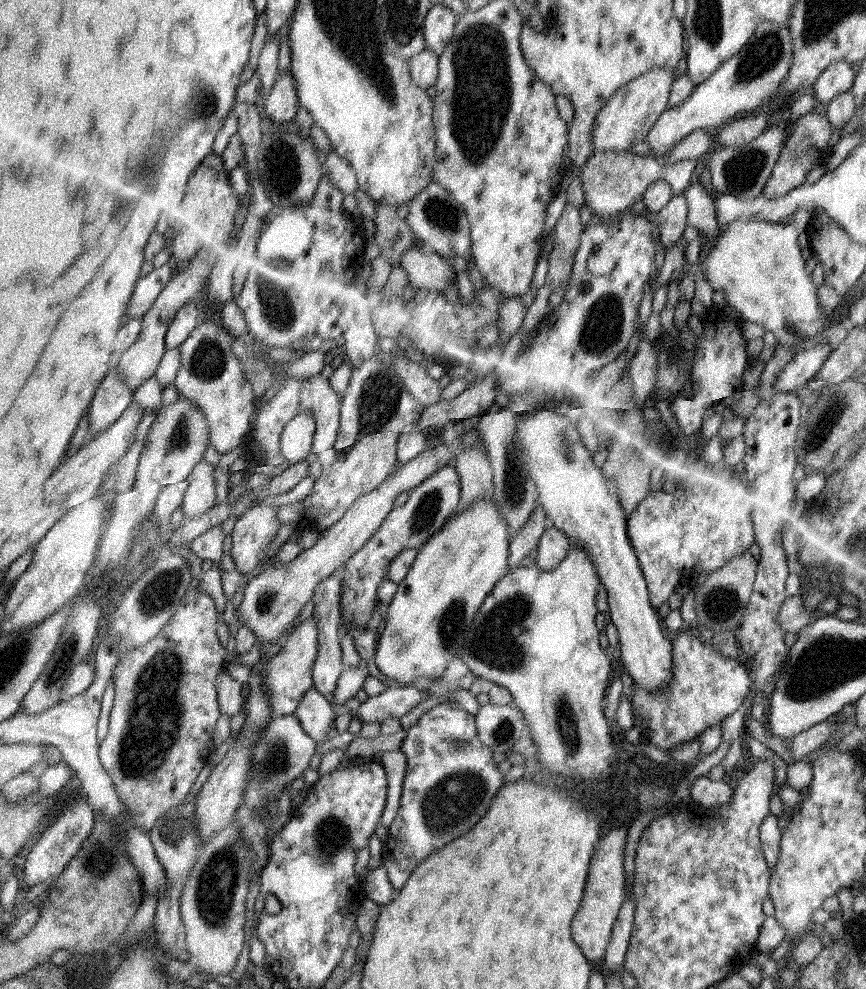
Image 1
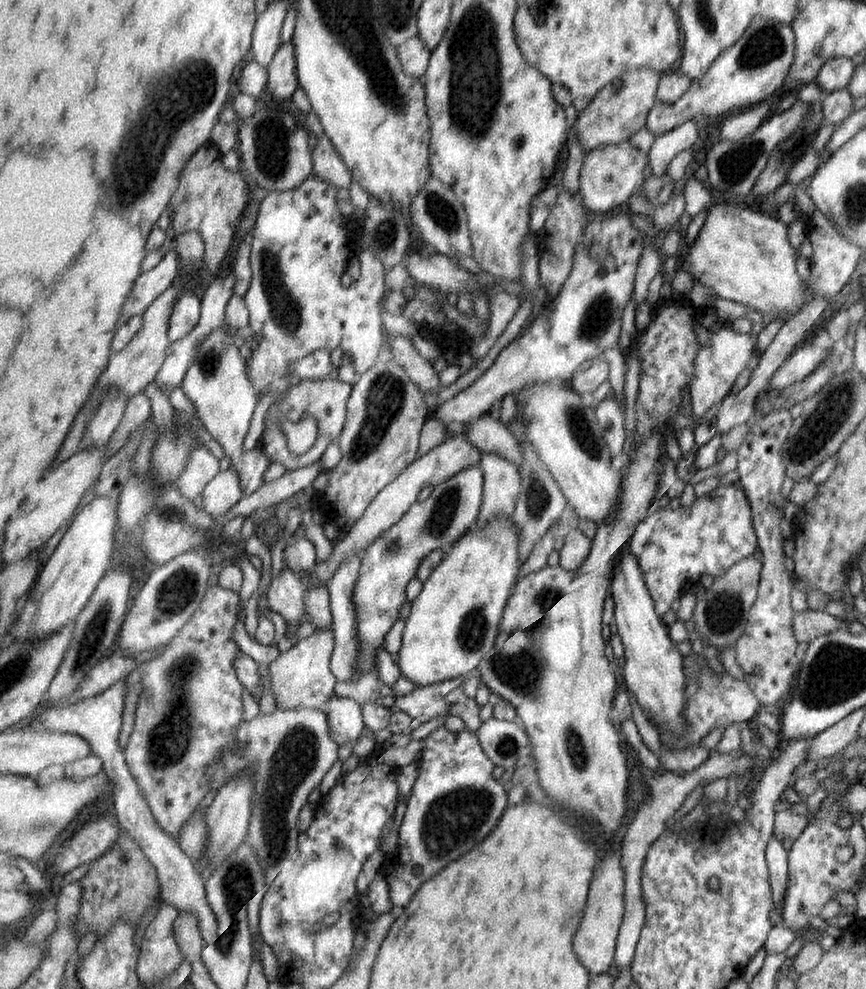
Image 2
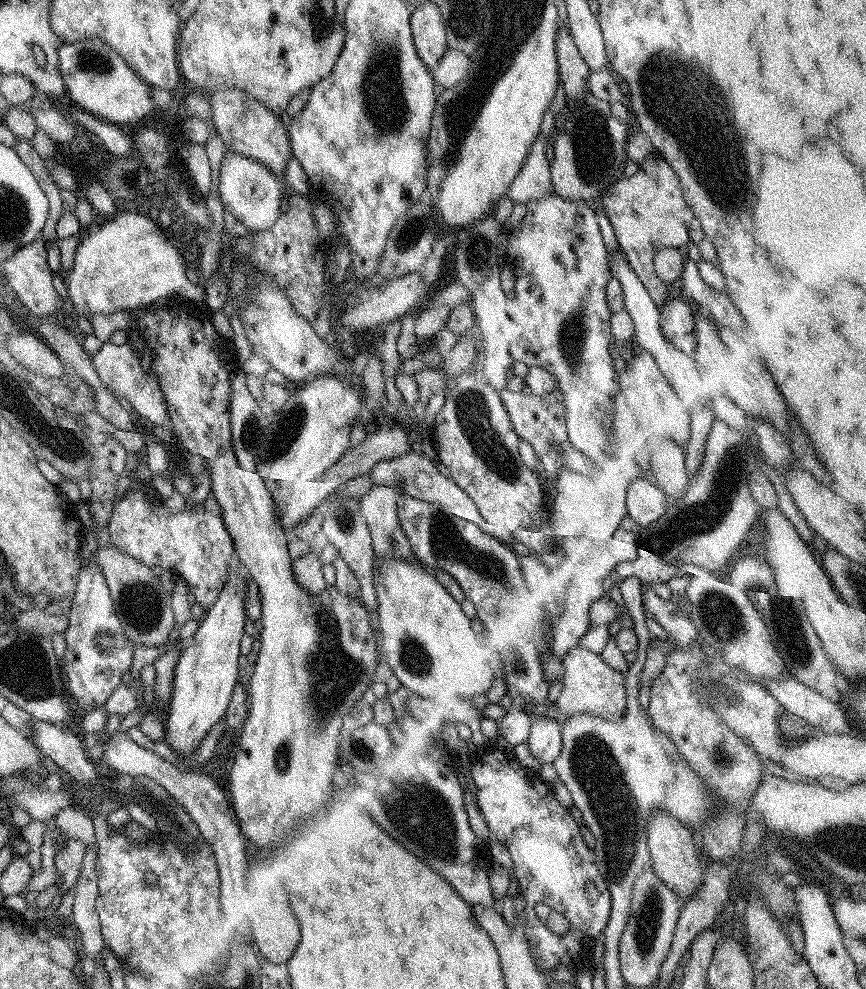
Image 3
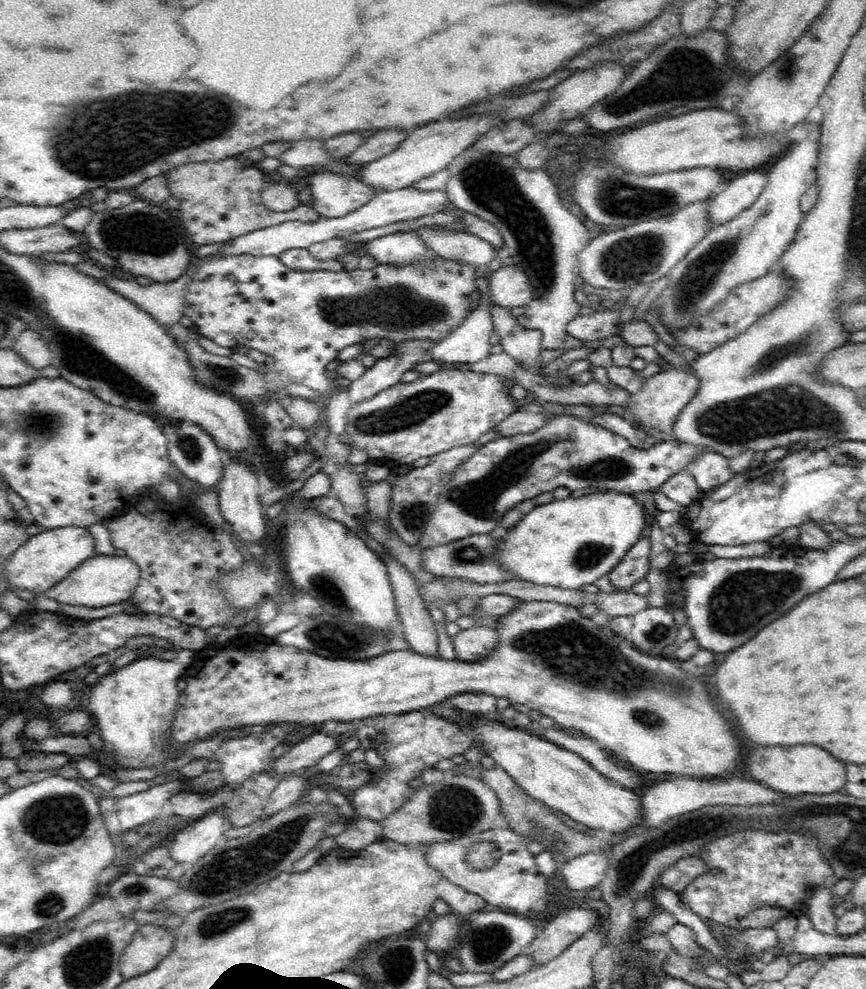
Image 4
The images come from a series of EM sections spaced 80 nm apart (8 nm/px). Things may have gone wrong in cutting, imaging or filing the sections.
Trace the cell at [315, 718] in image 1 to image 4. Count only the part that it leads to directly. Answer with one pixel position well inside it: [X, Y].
[710, 469]

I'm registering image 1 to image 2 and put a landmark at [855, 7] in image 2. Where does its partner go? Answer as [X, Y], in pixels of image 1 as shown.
[860, 18]

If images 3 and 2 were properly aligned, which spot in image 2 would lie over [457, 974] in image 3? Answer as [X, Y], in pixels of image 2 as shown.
[415, 985]

